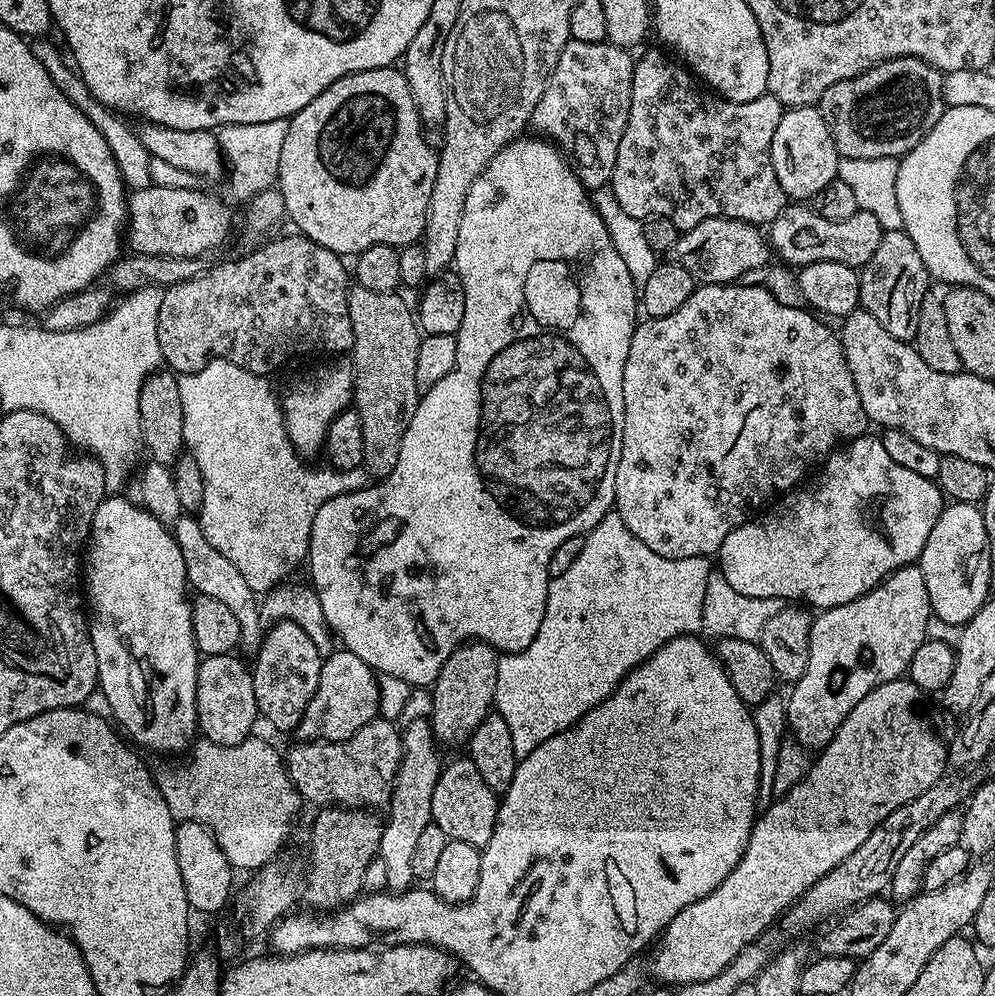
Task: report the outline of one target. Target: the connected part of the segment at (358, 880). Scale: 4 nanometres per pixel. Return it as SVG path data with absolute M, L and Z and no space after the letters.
M324 806L312 820L312 853L308 856L308 873L302 876L302 900L309 904L309 909L320 914L331 914L345 908L364 892L362 878L366 875L366 866L380 854L382 830L381 817L376 817L372 810L364 808L346 808L343 806Z

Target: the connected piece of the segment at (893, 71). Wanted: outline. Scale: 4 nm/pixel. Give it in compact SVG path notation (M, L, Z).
M913 56L883 60L861 76L830 86L818 107L841 157L899 158L918 146L942 118L946 107L944 73Z

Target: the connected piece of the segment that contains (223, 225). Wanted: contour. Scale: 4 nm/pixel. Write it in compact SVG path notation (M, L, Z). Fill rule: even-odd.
M152 184L149 188L137 188L128 196L128 219L126 221L126 244L137 256L169 256L175 260L192 262L195 256L204 256L224 244L224 239L234 232L234 212L216 196L199 192L196 186L166 186Z

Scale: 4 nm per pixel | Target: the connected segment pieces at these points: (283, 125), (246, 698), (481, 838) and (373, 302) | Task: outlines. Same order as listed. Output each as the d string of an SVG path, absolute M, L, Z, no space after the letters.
M288 120L254 122L253 124L225 124L219 129L220 150L224 154L230 175L228 188L232 196L247 202L259 192L265 192L279 181L278 162L282 158L282 142L286 142Z
M239 655L206 656L201 659L196 675L196 723L201 737L218 746L238 746L253 735L252 727L258 721L254 682L249 665L239 660Z
M461 758L441 767L440 777L434 786L432 823L442 826L442 834L446 834L449 840L470 842L470 846L484 849L490 842L490 834L494 834L497 807L498 793L486 786L472 760Z
M356 284L348 289L348 305L350 326L354 326L354 342L350 353L350 392L352 388L352 396L356 399L354 408L362 418L362 450L364 451L362 466L368 471L369 477L383 478L390 475L394 466L398 466L398 454L402 450L406 426L410 426L410 418L414 418L414 410L420 407L422 394L414 382L414 366L418 363L418 346L422 333L413 309L411 312L407 302L396 292L366 290L366 286Z

